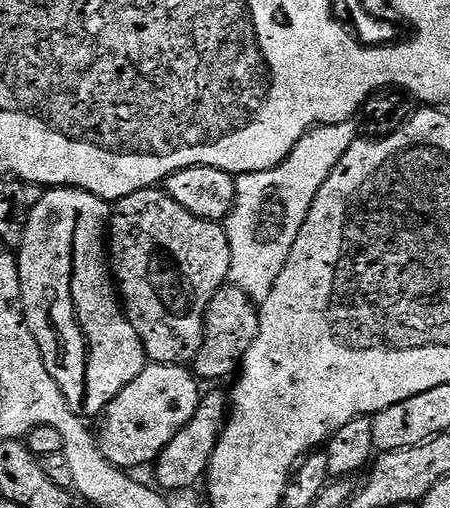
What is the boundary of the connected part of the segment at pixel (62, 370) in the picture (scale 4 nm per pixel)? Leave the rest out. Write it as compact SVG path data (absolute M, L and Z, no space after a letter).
M52 187L40 202L31 206L26 235L18 250L20 303L24 319L38 343L50 375L58 383L70 411L85 419L99 418L104 408L144 370L146 354L138 331L124 314L118 286L110 268L106 234L110 205L93 193L71 187Z

